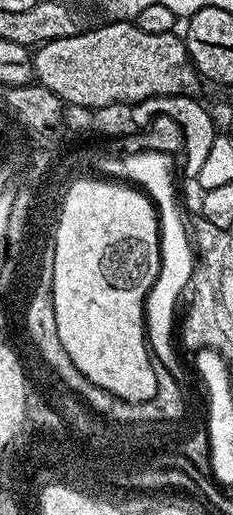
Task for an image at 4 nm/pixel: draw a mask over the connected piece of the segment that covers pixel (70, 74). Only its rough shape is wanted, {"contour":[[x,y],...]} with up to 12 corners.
{"contour":[[126,19],[46,41],[37,84],[90,110],[197,94],[185,40]]}

